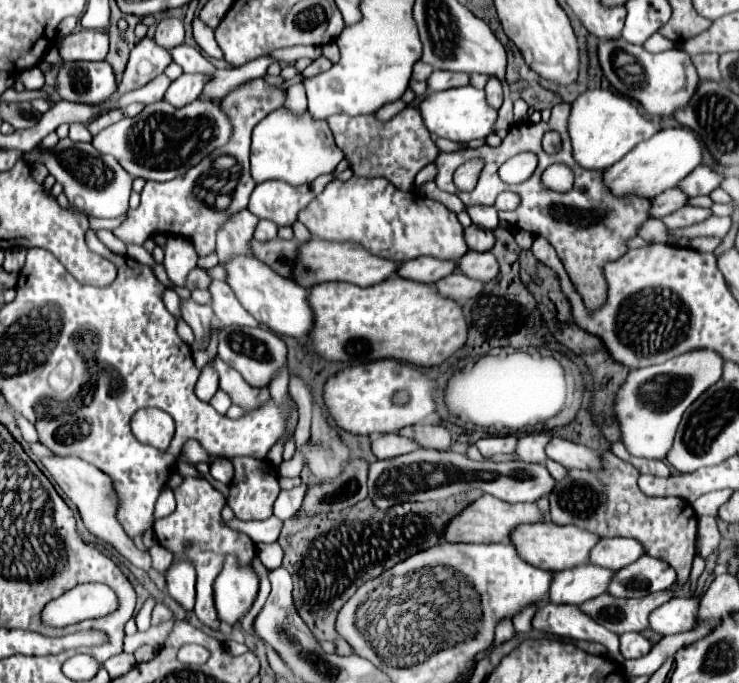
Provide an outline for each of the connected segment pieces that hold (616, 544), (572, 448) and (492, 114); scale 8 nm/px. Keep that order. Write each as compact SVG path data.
M600 539L590 551L590 563L606 569L622 569L644 555L642 545L636 539Z
M552 437L552 441L546 447L546 455L568 469L588 469L588 471L602 469L602 457L598 451L560 437Z
M472 85L446 89L446 91L438 91L438 93L428 93L428 97L424 101L420 101L418 111L422 115L424 127L428 127L428 131L432 135L436 133L436 137L444 137L450 141L460 141L460 143L488 137L492 133L492 125L498 115L496 109L492 109L486 103L484 91L480 91Z

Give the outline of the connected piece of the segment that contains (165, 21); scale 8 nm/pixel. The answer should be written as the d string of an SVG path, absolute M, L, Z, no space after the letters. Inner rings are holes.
M162 17L162 21L156 27L154 41L160 47L166 47L166 49L178 47L178 43L184 41L184 25L182 25L182 21L176 19L176 17Z

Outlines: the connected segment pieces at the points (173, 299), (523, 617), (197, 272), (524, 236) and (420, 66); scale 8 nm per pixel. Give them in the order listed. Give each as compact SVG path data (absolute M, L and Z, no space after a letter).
M166 289L166 293L164 293L164 305L166 305L166 309L168 309L174 317L180 317L180 315L178 315L180 297L176 295L176 291L174 291L174 289Z
M526 607L526 611L520 611L518 617L514 617L514 629L524 633L532 629L532 617L536 613L536 607Z
M192 269L190 273L188 273L188 277L186 277L186 289L208 289L208 285L210 285L210 277L208 277L208 273L206 271L202 271L202 269Z
M512 229L512 233L514 233L514 239L516 239L516 243L518 243L520 249L530 249L530 245L534 241L534 235L532 233L522 231L522 229Z
M418 61L416 65L414 65L414 71L412 71L412 79L414 81L426 81L428 77L430 77L430 73L432 73L434 69L430 67L430 65L426 65L426 63L422 63L422 61Z

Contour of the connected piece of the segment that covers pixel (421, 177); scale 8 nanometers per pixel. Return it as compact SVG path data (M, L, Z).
M432 163L432 165L426 165L426 167L416 175L416 187L424 185L424 183L428 183L428 181L434 181L434 179L436 179L436 173L438 173L438 169L436 169L434 163Z

